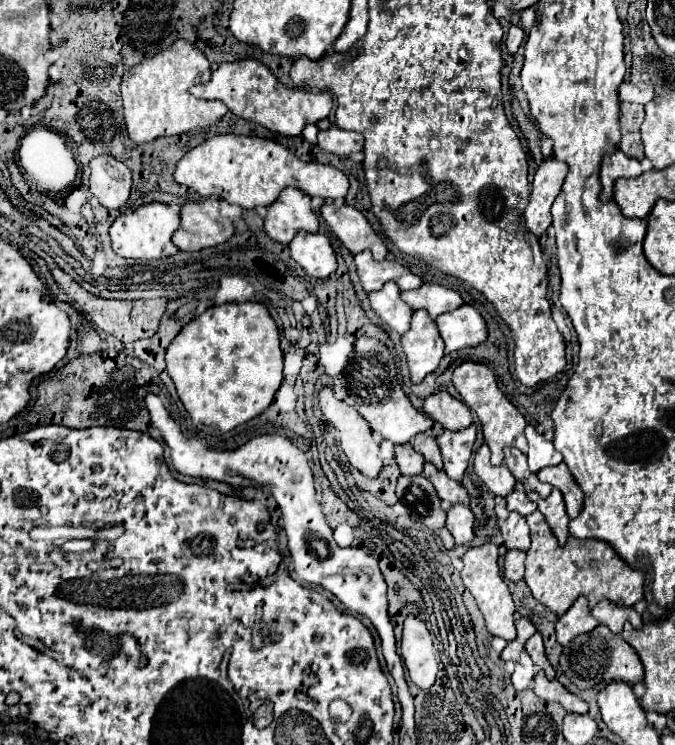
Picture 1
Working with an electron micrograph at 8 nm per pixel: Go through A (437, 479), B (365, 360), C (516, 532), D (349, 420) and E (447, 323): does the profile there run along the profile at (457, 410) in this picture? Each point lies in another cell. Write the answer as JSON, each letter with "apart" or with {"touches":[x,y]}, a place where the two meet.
{"A":"apart","B":{"touches":[427,414]},"C":"apart","D":"apart","E":"apart"}

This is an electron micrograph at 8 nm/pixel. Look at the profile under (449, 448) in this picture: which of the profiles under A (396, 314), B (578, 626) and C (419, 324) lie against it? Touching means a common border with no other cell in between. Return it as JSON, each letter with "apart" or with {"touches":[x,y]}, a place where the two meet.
{"A":"apart","B":"apart","C":"apart"}

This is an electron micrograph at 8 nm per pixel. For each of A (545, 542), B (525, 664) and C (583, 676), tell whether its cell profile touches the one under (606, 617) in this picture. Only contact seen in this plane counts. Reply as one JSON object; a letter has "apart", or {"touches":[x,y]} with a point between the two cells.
{"A":{"touches":[611,602]},"B":"apart","C":{"touches":[610,629]}}

